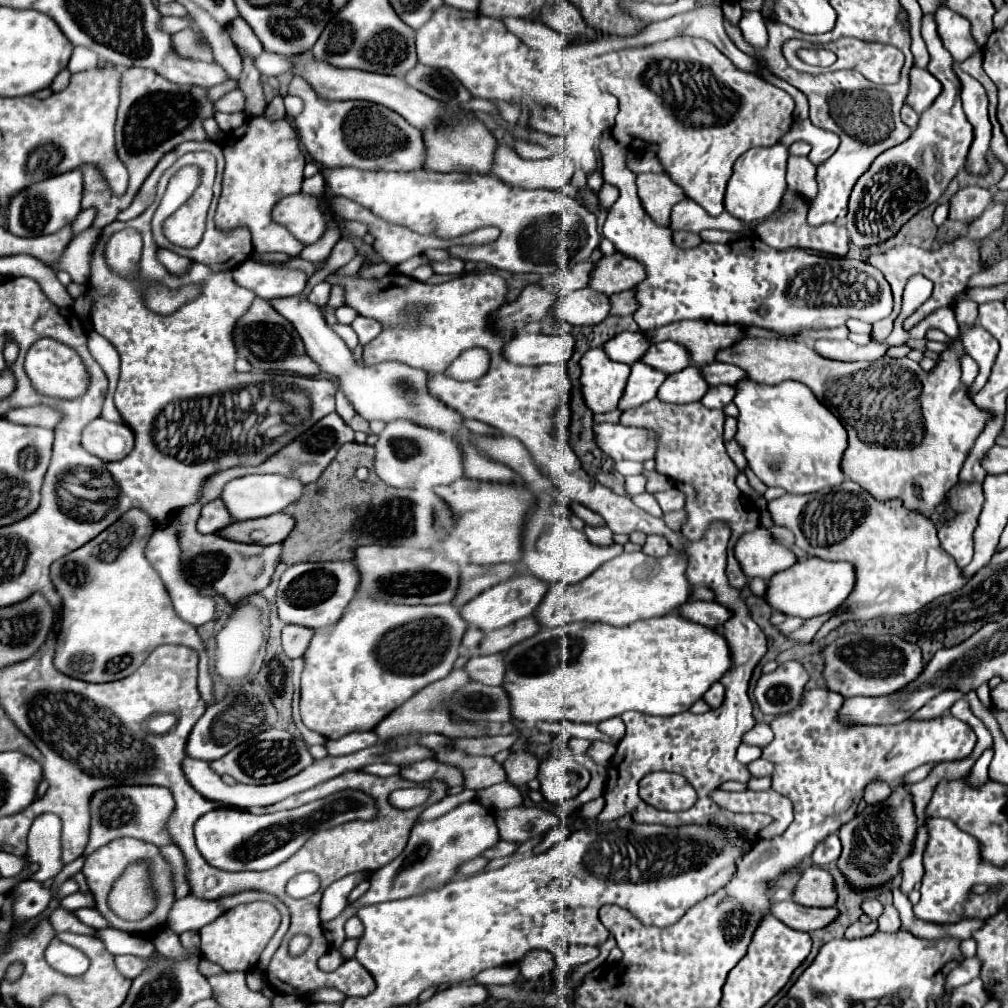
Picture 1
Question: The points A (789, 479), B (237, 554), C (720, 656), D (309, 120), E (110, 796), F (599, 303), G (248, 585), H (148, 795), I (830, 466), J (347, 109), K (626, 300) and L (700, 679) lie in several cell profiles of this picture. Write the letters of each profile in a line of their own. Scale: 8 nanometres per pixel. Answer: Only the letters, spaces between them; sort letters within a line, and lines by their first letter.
A I
B G
C L
D J
E H
F
K

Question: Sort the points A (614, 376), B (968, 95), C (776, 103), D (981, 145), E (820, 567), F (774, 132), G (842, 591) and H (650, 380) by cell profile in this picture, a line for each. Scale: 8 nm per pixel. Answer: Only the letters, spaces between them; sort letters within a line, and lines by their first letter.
A
B D
C F
E G
H

